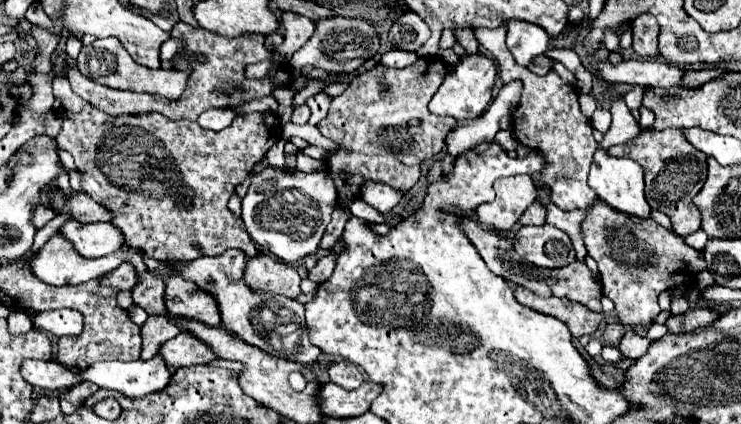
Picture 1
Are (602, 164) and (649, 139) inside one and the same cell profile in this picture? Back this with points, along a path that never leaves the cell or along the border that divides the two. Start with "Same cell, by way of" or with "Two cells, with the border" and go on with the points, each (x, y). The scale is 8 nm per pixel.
Two cells, with the border (607, 149), (608, 154), (613, 155), (613, 157), (632, 159), (640, 164), (641, 169), (644, 171), (646, 202), (648, 202), (651, 209)

